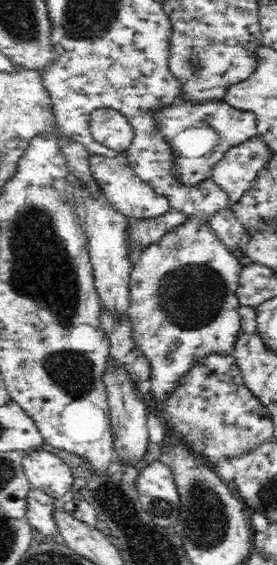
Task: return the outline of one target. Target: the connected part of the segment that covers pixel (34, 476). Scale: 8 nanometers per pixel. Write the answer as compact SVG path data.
M31 451L28 455L24 455L23 470L25 476L31 484L31 488L45 492L52 499L61 499L68 490L71 490L73 484L73 472L66 462L63 462L58 456L50 452Z

